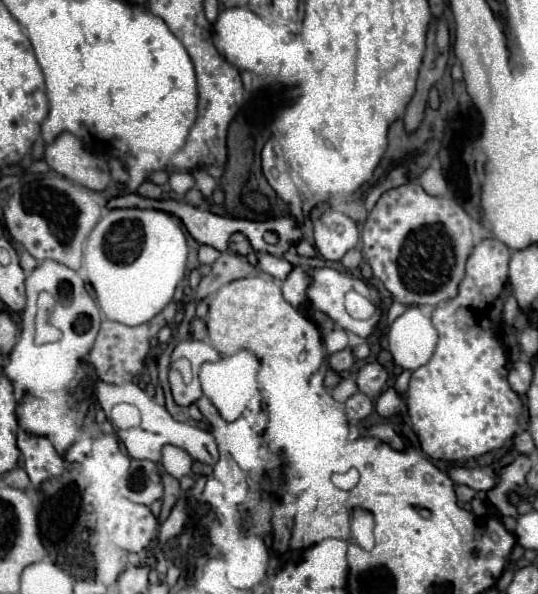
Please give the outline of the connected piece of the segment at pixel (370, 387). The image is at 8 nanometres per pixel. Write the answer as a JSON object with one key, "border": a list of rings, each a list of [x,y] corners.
{"border":[[[368,363],[358,371],[358,389],[368,397],[378,397],[388,381],[388,371],[380,363]]]}

